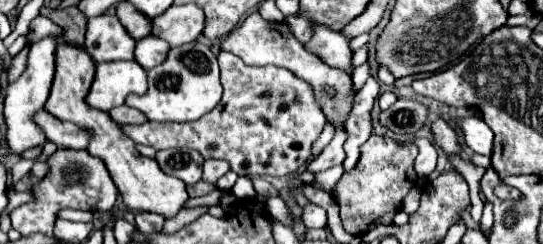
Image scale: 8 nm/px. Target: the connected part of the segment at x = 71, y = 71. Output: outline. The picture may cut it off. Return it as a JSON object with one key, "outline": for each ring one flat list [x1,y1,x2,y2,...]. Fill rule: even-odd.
{"outline":[[60,44,56,50,56,74,54,74,54,82,50,88,50,96,44,104,44,110,48,110,58,120,74,122,76,126,80,126,84,132,90,134,90,142,86,150,88,154,98,156,106,164,128,210,158,212,158,214,164,214,166,218,172,218,188,200,186,184,180,178,174,178,162,172,154,158,146,158,138,154,132,138,128,138,120,130,120,124,114,122,108,112,96,110,86,104,86,94,88,94,88,88,92,86,94,72,96,72,96,64,86,54,86,50,78,46]]}

